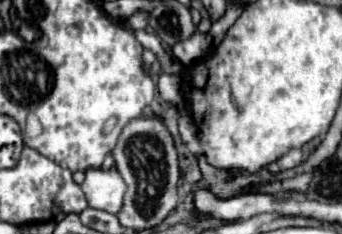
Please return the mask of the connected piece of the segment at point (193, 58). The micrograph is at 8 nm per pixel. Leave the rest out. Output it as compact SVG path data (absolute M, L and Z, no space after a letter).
M196 30L194 36L190 36L190 38L182 40L182 42L178 42L178 44L174 44L172 46L172 54L174 54L176 60L180 60L184 66L188 66L188 64L194 64L194 62L202 60L206 56L208 48L210 48L208 36L202 34L200 30Z

